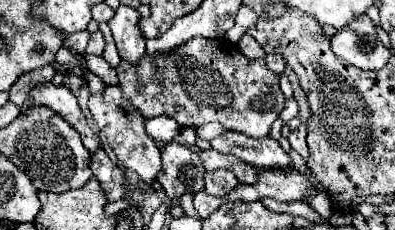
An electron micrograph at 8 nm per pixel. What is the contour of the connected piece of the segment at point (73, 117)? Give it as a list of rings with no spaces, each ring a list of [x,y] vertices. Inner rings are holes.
[[[51,82],[43,84],[43,86],[35,86],[29,90],[29,96],[33,100],[37,100],[37,104],[43,104],[47,108],[51,108],[53,112],[57,112],[61,118],[65,118],[67,124],[71,124],[79,134],[81,134],[81,140],[85,144],[85,148],[95,154],[97,150],[103,148],[101,140],[93,134],[93,130],[89,128],[79,104],[77,104],[77,98],[71,96],[71,92],[67,92],[67,88],[63,88],[61,84],[59,86],[53,86]]]

